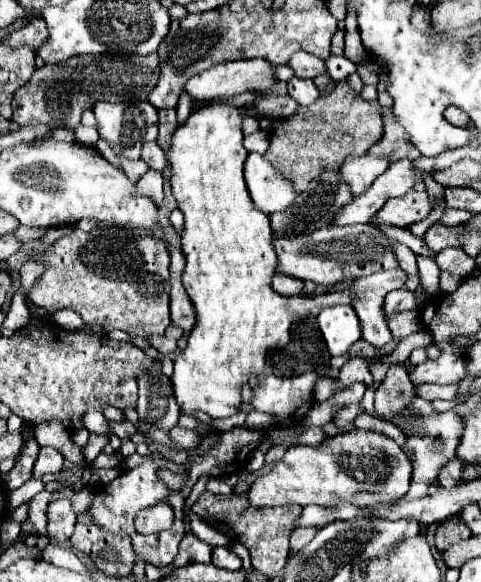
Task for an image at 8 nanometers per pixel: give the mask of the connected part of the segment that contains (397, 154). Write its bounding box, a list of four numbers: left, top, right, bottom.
[369,107,421,163]

